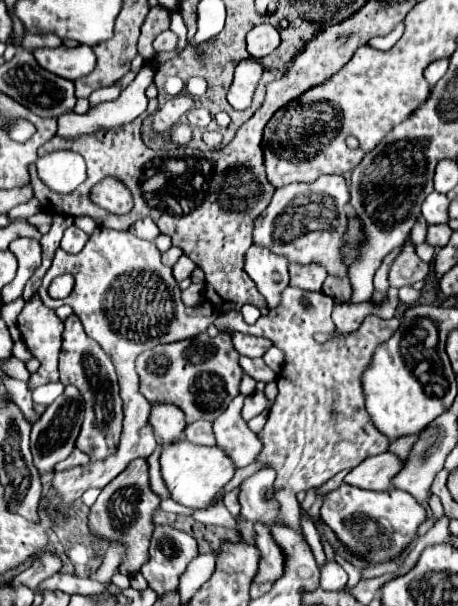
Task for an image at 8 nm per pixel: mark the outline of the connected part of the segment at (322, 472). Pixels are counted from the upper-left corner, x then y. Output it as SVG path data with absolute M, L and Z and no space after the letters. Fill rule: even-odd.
M288 286L282 292L282 302L270 314L258 318L256 324L246 324L242 314L230 312L216 318L220 332L246 332L252 336L264 336L274 342L286 354L286 364L278 374L278 396L270 408L268 422L258 434L264 442L258 460L270 464L278 478L274 486L274 498L280 504L280 520L300 532L300 504L296 492L322 486L340 470L352 470L368 456L388 452L390 440L378 432L364 406L362 374L370 366L374 350L394 334L400 326L400 318L364 318L358 332L344 338L318 344L314 334L334 330L330 318L332 298L322 292L308 292Z

